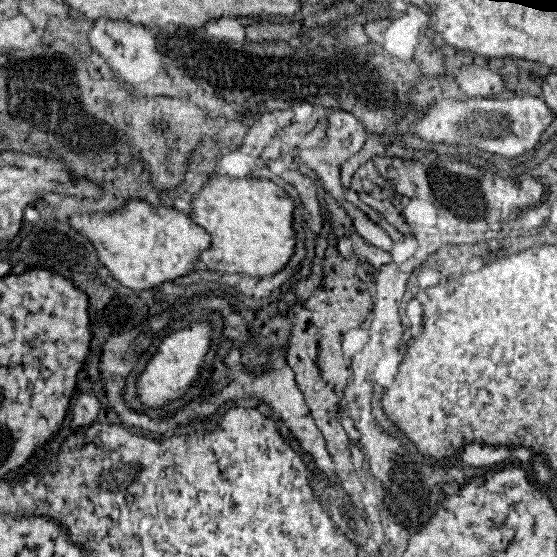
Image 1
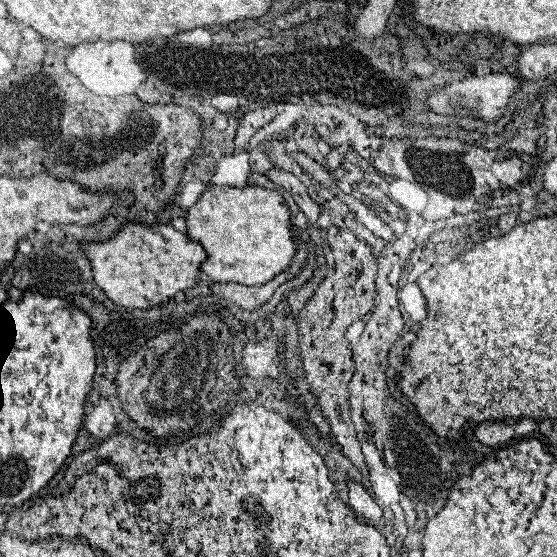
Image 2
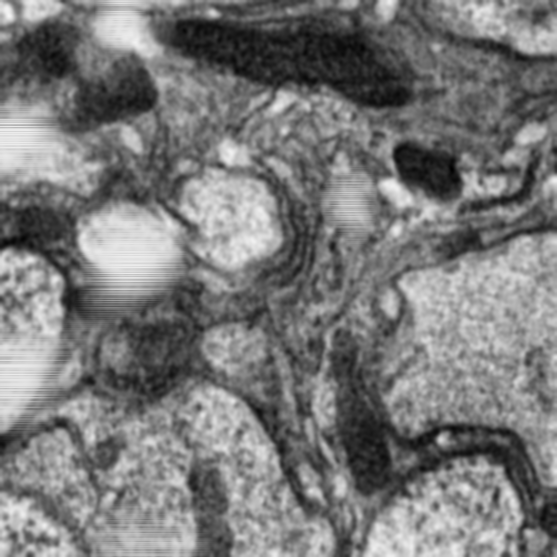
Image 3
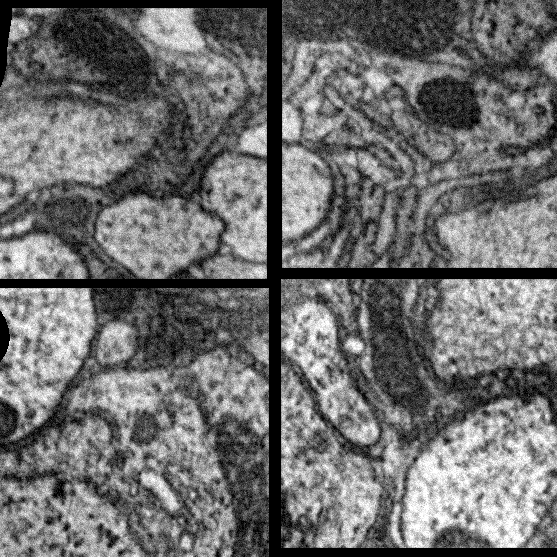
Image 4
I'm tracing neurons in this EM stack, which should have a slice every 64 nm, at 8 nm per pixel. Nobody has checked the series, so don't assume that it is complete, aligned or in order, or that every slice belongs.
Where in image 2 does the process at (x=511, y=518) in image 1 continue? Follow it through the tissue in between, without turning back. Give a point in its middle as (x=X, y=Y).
(x=502, y=545)

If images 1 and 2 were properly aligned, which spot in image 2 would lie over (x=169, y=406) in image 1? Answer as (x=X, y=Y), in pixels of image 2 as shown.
(x=177, y=418)

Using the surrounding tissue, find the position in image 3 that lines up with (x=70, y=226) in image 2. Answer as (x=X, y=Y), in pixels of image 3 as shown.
(x=55, y=185)

